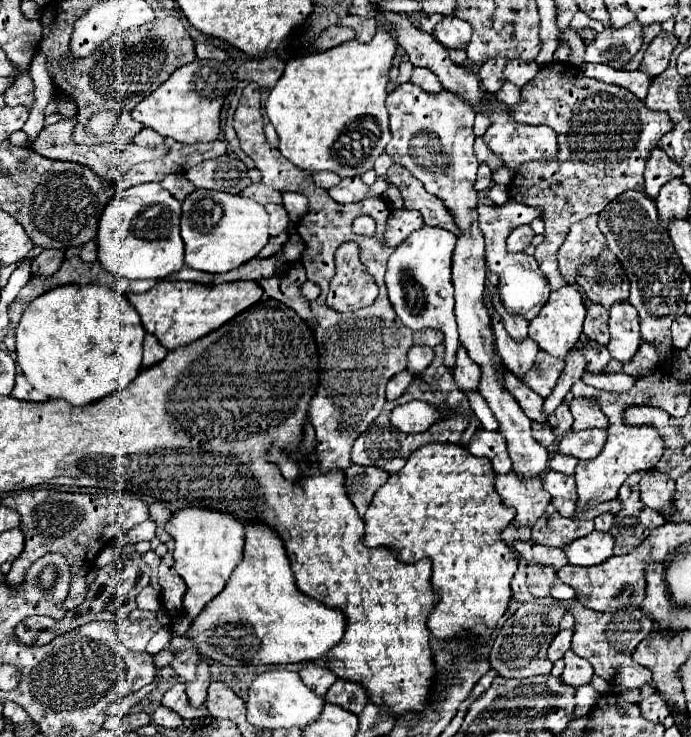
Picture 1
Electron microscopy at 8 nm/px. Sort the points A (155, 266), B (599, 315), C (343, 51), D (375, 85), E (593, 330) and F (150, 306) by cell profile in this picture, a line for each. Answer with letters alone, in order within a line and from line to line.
A
B E
C D
F

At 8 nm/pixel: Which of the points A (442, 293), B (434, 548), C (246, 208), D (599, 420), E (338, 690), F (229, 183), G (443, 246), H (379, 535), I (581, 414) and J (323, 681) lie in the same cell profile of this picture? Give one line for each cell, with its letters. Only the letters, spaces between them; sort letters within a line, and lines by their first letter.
A G
B H
C
D I
E
F
J

